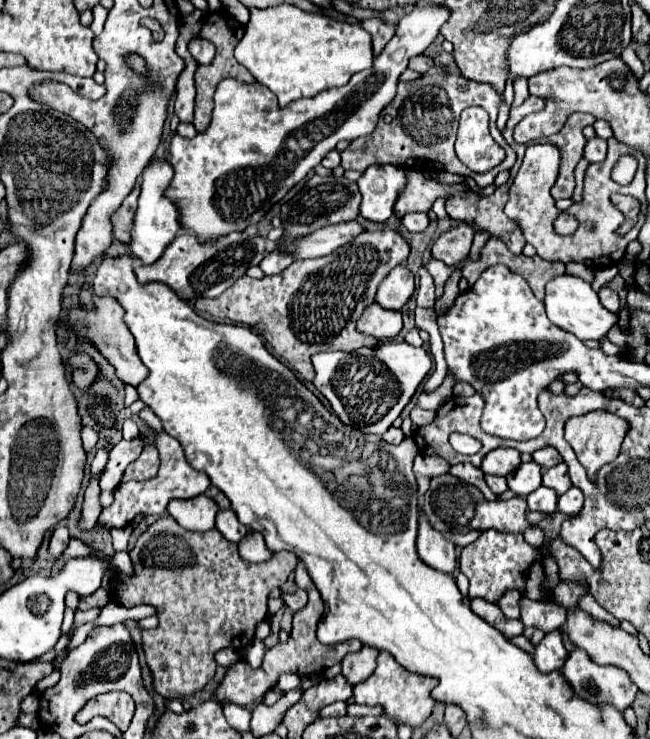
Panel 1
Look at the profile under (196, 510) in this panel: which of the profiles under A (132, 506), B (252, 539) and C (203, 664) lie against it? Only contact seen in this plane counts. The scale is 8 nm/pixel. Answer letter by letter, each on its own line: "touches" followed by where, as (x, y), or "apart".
A: touches (183, 498)
B: apart
C: touches (184, 527)

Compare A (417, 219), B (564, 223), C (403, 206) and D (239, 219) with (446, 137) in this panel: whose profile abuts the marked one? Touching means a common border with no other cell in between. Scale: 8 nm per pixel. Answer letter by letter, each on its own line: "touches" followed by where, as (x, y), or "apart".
A: apart
B: apart
C: touches (415, 169)
D: touches (379, 115)

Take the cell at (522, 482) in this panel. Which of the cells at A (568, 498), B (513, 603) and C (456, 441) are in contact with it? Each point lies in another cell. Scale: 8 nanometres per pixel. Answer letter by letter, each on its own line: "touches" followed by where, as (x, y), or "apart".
A: apart
B: apart
C: apart

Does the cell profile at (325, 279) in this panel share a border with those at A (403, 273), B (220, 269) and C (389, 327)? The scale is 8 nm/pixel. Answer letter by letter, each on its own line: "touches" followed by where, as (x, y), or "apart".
A: touches (383, 279)
B: touches (223, 292)
C: touches (357, 320)

